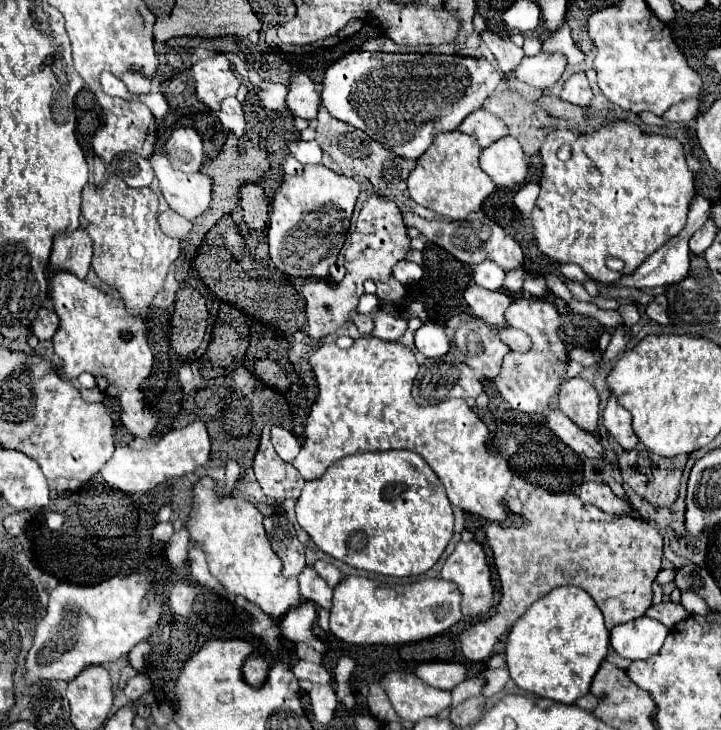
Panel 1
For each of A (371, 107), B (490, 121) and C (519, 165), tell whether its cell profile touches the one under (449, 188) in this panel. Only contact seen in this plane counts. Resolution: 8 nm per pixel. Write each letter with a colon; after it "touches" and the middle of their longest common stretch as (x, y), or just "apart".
A: touches (432, 141)
B: touches (471, 135)
C: touches (484, 170)

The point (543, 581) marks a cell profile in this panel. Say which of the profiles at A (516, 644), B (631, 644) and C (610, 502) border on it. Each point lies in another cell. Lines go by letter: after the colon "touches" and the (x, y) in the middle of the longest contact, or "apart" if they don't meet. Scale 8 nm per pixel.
A: touches (559, 587)
B: touches (626, 622)
C: touches (598, 507)

